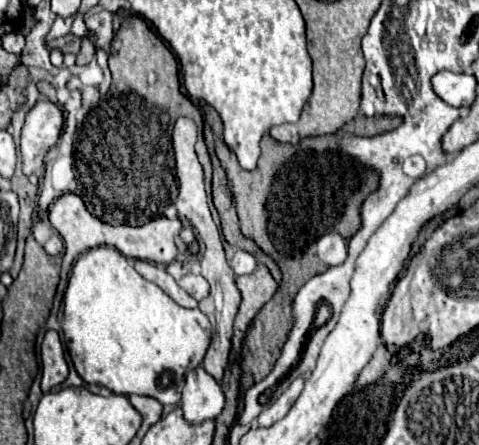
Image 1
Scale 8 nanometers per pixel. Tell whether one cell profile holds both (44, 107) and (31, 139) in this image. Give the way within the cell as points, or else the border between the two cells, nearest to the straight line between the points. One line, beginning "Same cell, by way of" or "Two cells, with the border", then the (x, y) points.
Same cell, by way of (36, 123)

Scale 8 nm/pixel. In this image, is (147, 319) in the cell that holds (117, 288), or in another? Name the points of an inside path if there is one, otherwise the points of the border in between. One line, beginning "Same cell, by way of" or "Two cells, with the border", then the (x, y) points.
Same cell, by way of (133, 305)

